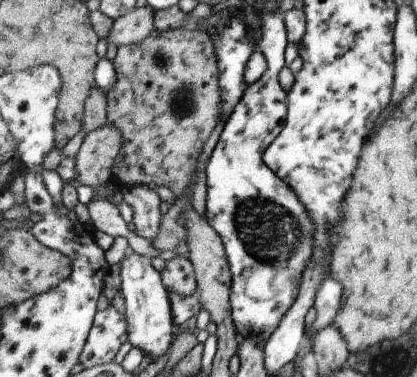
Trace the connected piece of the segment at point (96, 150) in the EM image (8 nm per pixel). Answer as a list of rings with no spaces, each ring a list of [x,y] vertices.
[[[109,122],[86,134],[75,157],[75,169],[81,184],[96,188],[113,179],[112,168],[123,139],[120,128]]]

